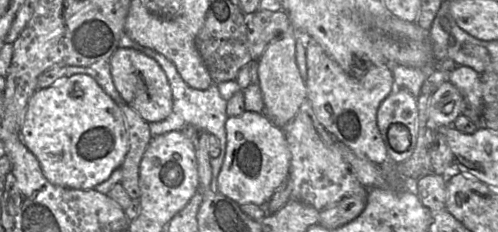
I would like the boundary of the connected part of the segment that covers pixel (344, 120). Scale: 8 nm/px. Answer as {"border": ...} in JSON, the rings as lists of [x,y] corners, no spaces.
{"border":[[[313,39],[307,43],[307,98],[319,122],[357,155],[375,164],[387,161],[385,143],[377,125],[380,104],[395,89],[393,72],[387,62],[373,65],[361,78],[348,75]]]}

